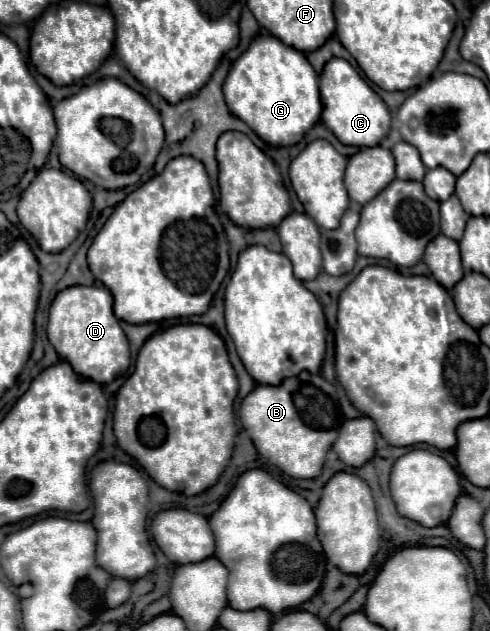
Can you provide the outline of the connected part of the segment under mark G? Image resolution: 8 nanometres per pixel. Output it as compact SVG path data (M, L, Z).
M272 35L256 37L246 53L234 61L224 81L224 99L232 115L242 119L262 141L276 147L300 143L322 113L318 75L306 55Z

